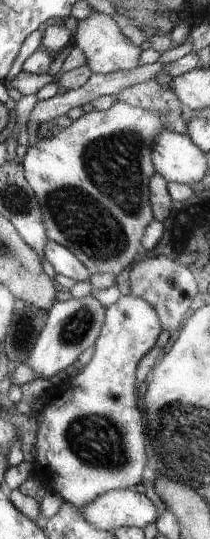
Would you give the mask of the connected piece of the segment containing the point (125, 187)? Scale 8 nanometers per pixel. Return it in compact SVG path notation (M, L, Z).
M115 101L114 105L105 112L98 112L92 110L91 112L82 114L76 122L72 122L68 128L55 128L49 130L49 132L38 137L38 142L34 146L29 146L24 160L20 160L24 171L26 172L27 182L30 184L32 191L38 196L40 211L43 219L43 226L45 227L45 234L49 240L59 243L64 246L69 252L72 252L80 263L91 273L107 273L114 278L120 275L120 270L130 267L130 264L134 263L136 254L140 252L143 254L142 246L140 246L140 240L144 236L144 230L146 226L152 222L152 210L151 202L148 202L148 182L150 178L153 178L158 172L153 165L153 151L155 145L159 140L159 135L163 131L170 131L169 126L163 123L160 115L157 115L155 111L144 109L143 107L134 107L128 105L123 101Z

